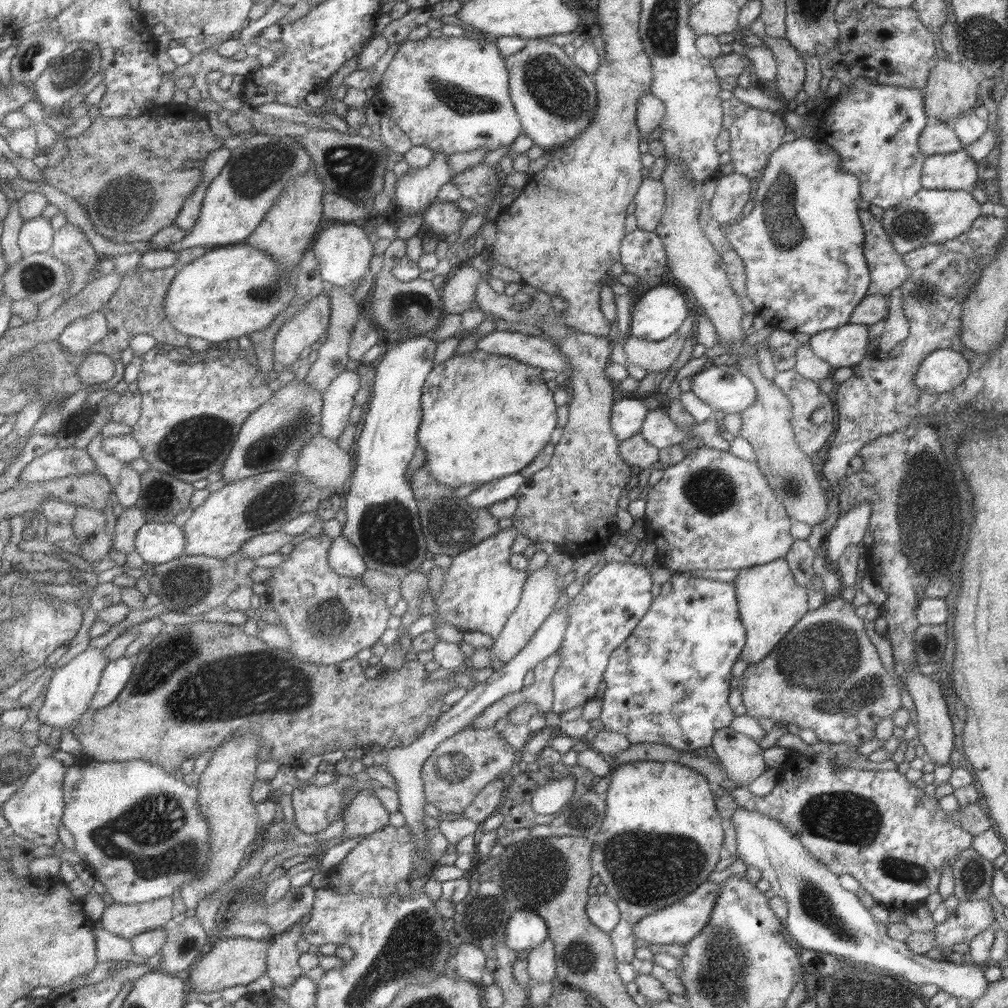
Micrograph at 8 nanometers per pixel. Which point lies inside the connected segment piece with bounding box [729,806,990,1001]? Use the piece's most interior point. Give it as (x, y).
(823, 916)

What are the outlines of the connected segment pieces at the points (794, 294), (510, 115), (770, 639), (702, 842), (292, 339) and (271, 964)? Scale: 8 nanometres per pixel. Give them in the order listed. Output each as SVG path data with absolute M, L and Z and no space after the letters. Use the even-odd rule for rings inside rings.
M798 137L794 142L783 143L771 156L765 165L763 176L758 180L758 189L755 191L754 210L746 217L742 217L734 225L726 225L726 240L730 242L732 251L736 252L742 262L744 262L746 270L746 289L747 297L755 304L755 313L762 316L769 326L774 329L790 330L790 332L805 332L806 334L818 334L822 330L830 330L844 326L850 323L850 314L854 312L854 308L862 302L862 298L868 295L868 288L871 284L870 270L866 257L864 257L864 227L859 218L861 203L861 185L860 180L854 175L846 173L840 165L839 155L831 148L830 145L824 143L820 138ZM798 218L800 226L792 226L790 222L794 222Z
M474 35L406 39L400 43L396 58L377 87L377 99L381 109L405 131L413 145L428 146L438 154L452 156L484 148L495 151L503 146L512 147L525 130L513 99L510 67L506 60L497 41L488 42Z
M785 558L740 569L732 583L736 587L740 619L747 635L740 658L749 665L754 665L766 659L808 613L808 592L796 582Z
M637 761L616 768L609 778L608 790L603 795L606 816L593 838L593 870L599 881L606 885L606 894L620 908L621 922L610 933L617 947L618 962L632 963L637 939L634 924L640 918L682 901L702 882L708 881L720 860L725 823L716 809L717 799L715 792L710 790L709 780L692 768L676 762Z
M330 291L326 293L304 305L304 309L284 325L275 346L276 362L291 367L294 362L305 358L312 348L319 347L333 318L332 295Z
M298 923L290 931L278 935L272 941L268 958L268 975L278 986L290 988L304 974L301 965L303 953L298 942L304 939L305 923Z

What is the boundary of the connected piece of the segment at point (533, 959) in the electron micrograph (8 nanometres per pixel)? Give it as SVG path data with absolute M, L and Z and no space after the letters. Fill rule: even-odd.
M552 936L544 944L534 948L530 955L530 972L532 972L532 985L552 982L558 974L558 959L556 942Z

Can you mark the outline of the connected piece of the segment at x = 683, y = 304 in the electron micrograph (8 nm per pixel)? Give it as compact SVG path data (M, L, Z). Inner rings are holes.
M660 284L633 301L629 335L646 340L666 340L692 311L676 284Z

